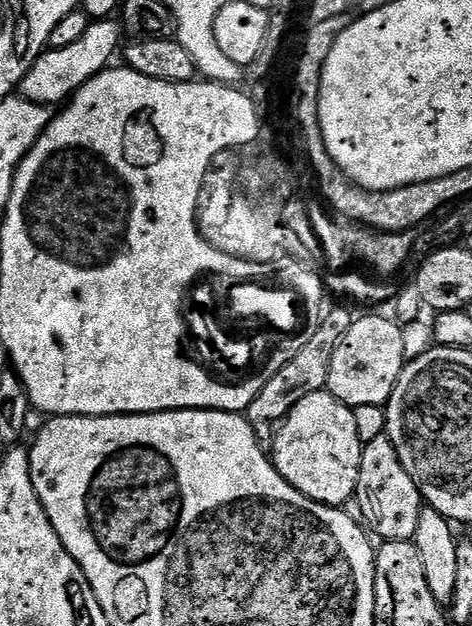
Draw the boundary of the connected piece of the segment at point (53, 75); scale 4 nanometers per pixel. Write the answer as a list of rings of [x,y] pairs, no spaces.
[[[89,21],[82,40],[70,44],[70,48],[45,49],[44,53],[40,55],[40,59],[28,69],[26,76],[20,82],[19,93],[26,100],[39,106],[56,108],[67,103],[72,95],[78,93],[87,82],[94,80],[94,76],[98,76],[103,70],[107,70],[113,65],[112,57],[115,54],[117,57],[122,46],[120,38],[122,39],[122,26],[119,21]]]

